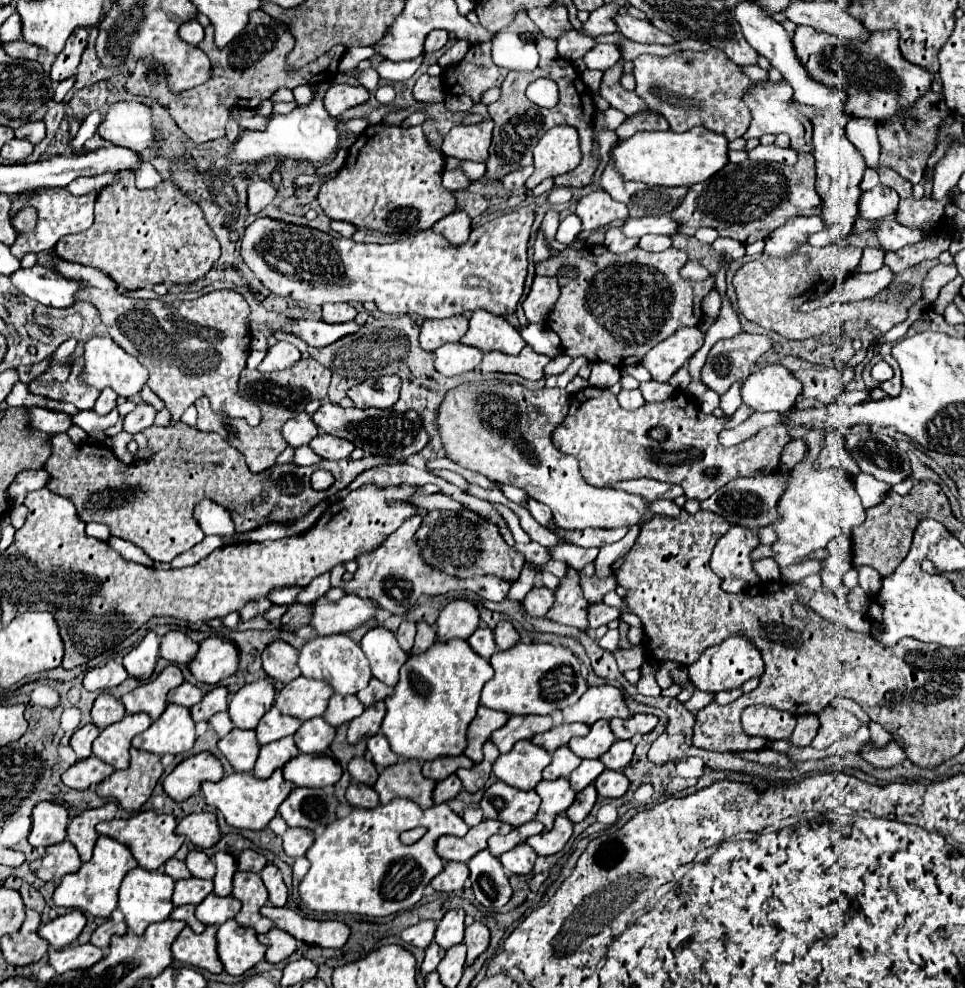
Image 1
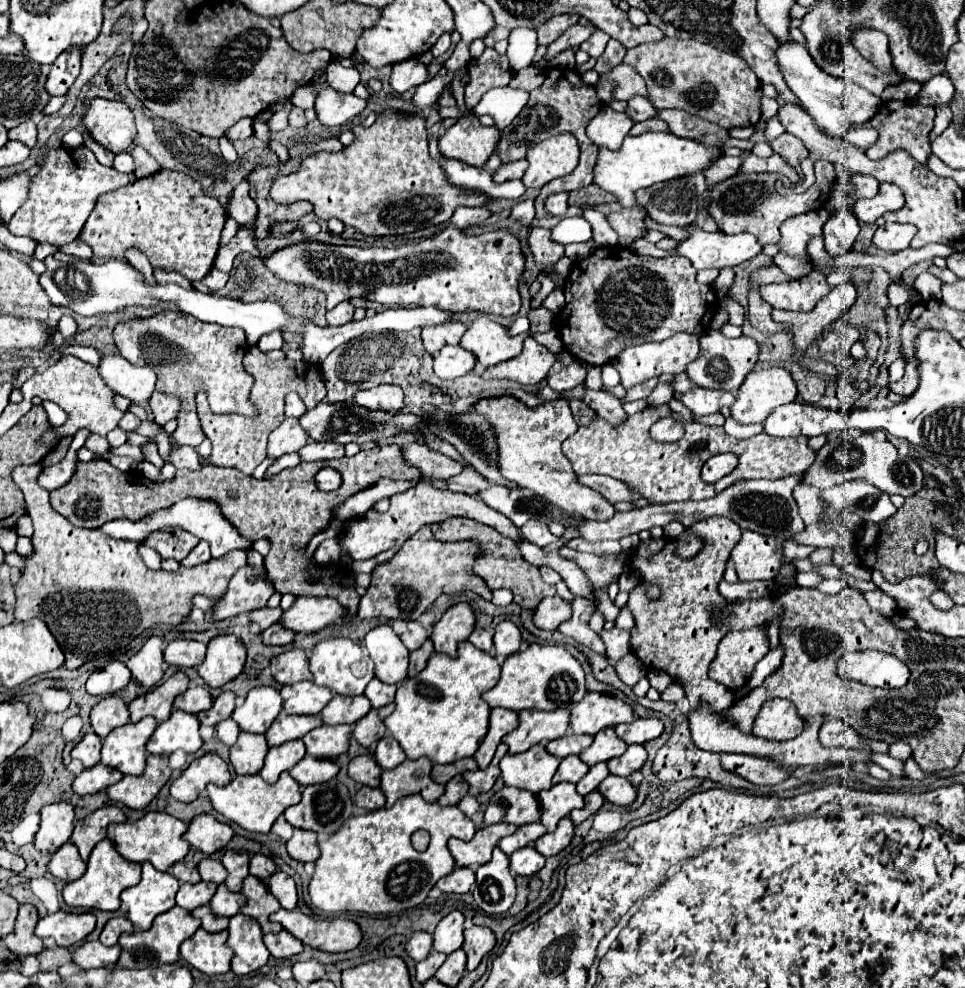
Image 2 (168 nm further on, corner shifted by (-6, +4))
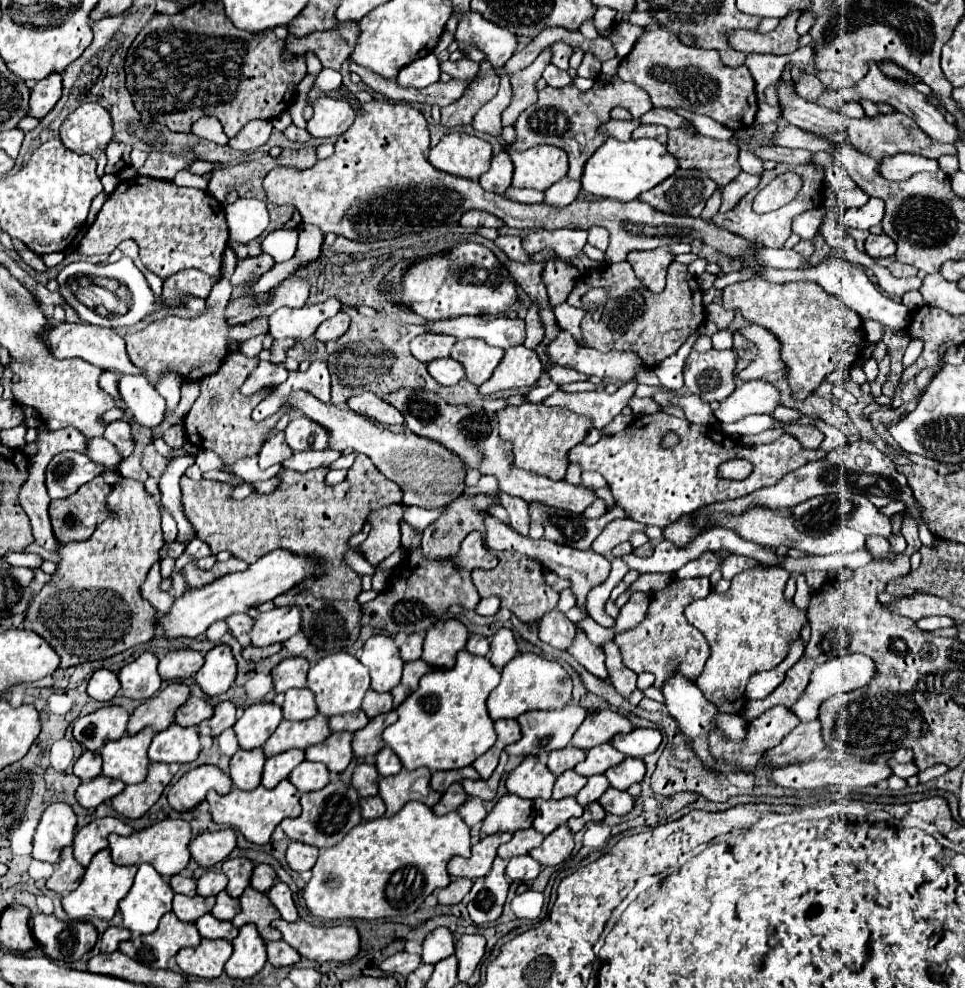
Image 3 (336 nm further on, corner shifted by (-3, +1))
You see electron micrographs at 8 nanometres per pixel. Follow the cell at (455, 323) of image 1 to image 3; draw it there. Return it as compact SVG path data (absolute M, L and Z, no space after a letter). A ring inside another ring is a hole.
M423 333L411 341L411 353L423 363L429 363L439 357L447 357L451 353L451 347L455 345L455 337L449 335L437 335L437 333Z

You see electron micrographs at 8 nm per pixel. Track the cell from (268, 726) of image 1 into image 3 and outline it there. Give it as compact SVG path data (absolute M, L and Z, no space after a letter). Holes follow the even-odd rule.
M315 715L309 721L281 721L275 733L263 745L267 757L289 751L289 749L307 749L309 745L321 743L331 735L327 727L327 719Z

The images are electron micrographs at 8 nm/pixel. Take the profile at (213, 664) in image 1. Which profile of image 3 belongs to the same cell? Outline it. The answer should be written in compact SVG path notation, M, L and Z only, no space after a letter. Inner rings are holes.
M215 645L205 655L205 665L197 671L195 681L205 695L213 697L227 691L237 675L237 661L229 645Z

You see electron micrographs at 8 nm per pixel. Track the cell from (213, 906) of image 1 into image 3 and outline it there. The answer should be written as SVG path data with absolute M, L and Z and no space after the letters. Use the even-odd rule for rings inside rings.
M221 891L211 913L221 921L231 921L239 913L239 899L233 899L225 891Z

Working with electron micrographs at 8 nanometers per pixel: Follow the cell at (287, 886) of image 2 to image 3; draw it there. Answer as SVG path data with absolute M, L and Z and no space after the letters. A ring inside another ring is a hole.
M277 881L267 895L269 895L271 903L279 909L279 913L285 921L297 921L297 909L295 909L295 903L293 903L293 893L291 893L287 883Z

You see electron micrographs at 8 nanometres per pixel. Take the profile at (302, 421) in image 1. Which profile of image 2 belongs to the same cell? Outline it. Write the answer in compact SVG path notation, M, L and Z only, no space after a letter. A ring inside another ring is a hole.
M286 418L268 438L268 458L280 458L306 446L308 434L300 430L298 418Z

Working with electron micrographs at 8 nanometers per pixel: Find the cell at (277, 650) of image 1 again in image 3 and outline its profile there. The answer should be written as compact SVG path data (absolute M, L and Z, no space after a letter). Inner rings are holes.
M287 657L273 671L273 687L277 693L285 693L293 687L307 687L309 661L303 657Z

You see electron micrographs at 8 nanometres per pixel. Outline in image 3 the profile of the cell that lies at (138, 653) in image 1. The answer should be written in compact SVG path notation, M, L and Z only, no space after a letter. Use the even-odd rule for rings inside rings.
M153 651L141 653L135 661L127 663L119 671L119 681L123 695L129 699L145 701L153 697L161 687L161 677L157 673L157 655Z

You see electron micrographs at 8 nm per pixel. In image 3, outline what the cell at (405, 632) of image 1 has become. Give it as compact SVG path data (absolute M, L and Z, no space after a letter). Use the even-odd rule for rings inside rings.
M413 633L405 639L405 643L401 645L401 657L403 661L415 661L421 657L421 645L423 645L423 637Z

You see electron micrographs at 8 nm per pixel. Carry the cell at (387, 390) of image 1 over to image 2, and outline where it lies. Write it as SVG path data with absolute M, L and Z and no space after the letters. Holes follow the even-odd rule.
M376 386L372 390L356 392L356 404L368 410L384 410L384 412L400 412L404 408L404 392L398 386Z

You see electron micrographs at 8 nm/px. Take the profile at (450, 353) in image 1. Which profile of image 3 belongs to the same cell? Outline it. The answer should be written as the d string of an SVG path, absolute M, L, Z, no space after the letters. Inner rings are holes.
M451 357L435 359L427 365L427 371L431 377L441 385L457 385L465 377L465 369L459 361L453 361Z

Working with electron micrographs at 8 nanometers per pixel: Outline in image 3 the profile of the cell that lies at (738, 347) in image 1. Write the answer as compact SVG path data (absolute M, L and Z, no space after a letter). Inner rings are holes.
M709 349L707 353L691 351L683 367L685 387L703 401L723 401L735 389L735 367L735 349Z

